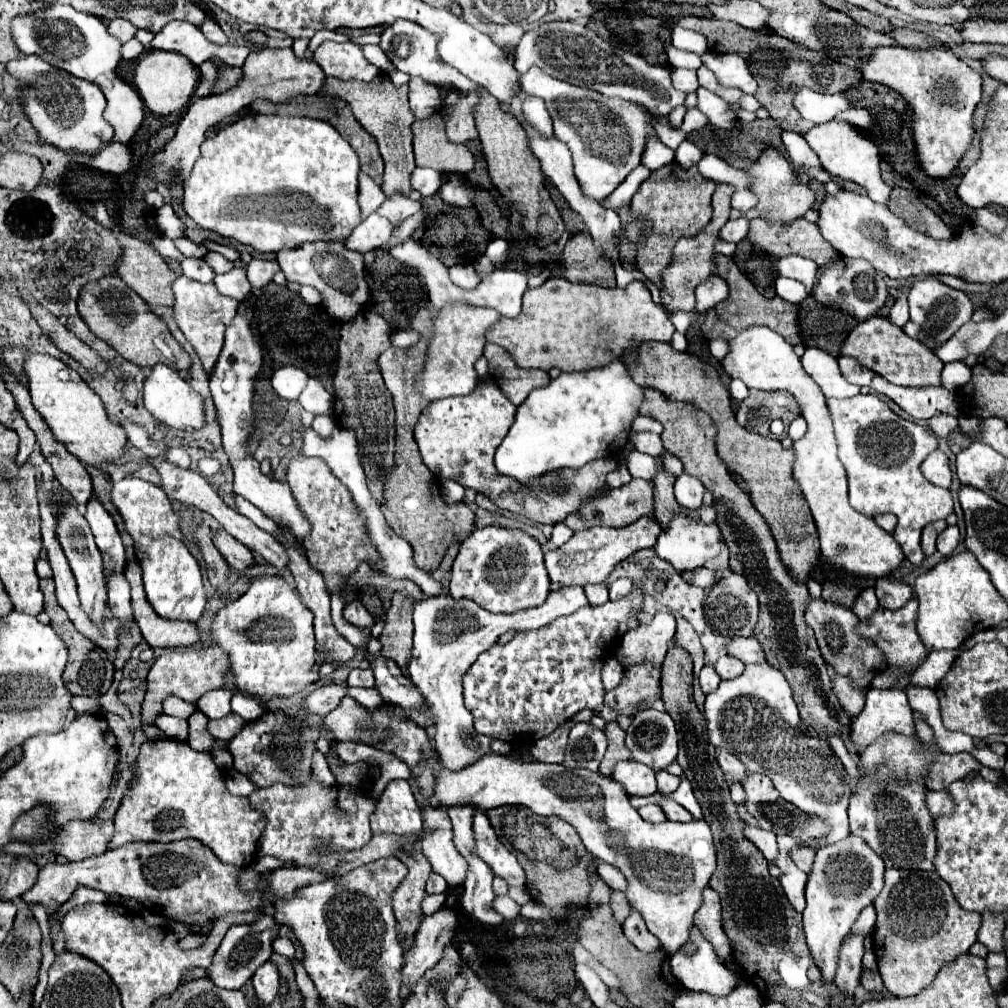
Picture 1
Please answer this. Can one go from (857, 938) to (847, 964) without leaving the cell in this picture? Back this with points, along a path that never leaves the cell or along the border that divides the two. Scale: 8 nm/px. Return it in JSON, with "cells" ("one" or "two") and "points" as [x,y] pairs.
{"cells":"one","points":[[845,962]]}

